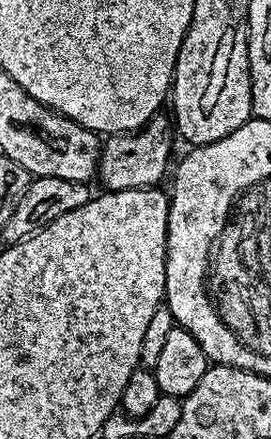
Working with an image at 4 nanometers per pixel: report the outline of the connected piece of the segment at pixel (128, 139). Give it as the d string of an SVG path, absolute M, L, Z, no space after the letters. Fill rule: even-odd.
M157 115L134 133L118 133L109 136L100 146L98 181L108 191L127 189L147 189L161 184L164 172L169 172L172 157L172 137L174 129L169 118ZM172 157L172 158L171 158ZM168 160L169 165L168 165Z

